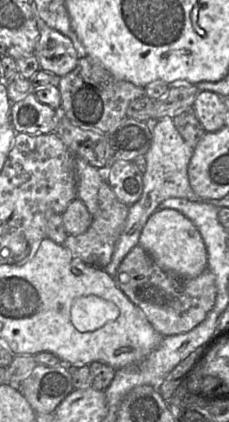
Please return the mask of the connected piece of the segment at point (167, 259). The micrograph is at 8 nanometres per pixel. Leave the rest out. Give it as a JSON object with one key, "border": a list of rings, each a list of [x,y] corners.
{"border":[[[156,210],[141,232],[139,245],[162,270],[173,276],[195,278],[207,269],[207,252],[200,233],[187,217],[176,210]]]}

